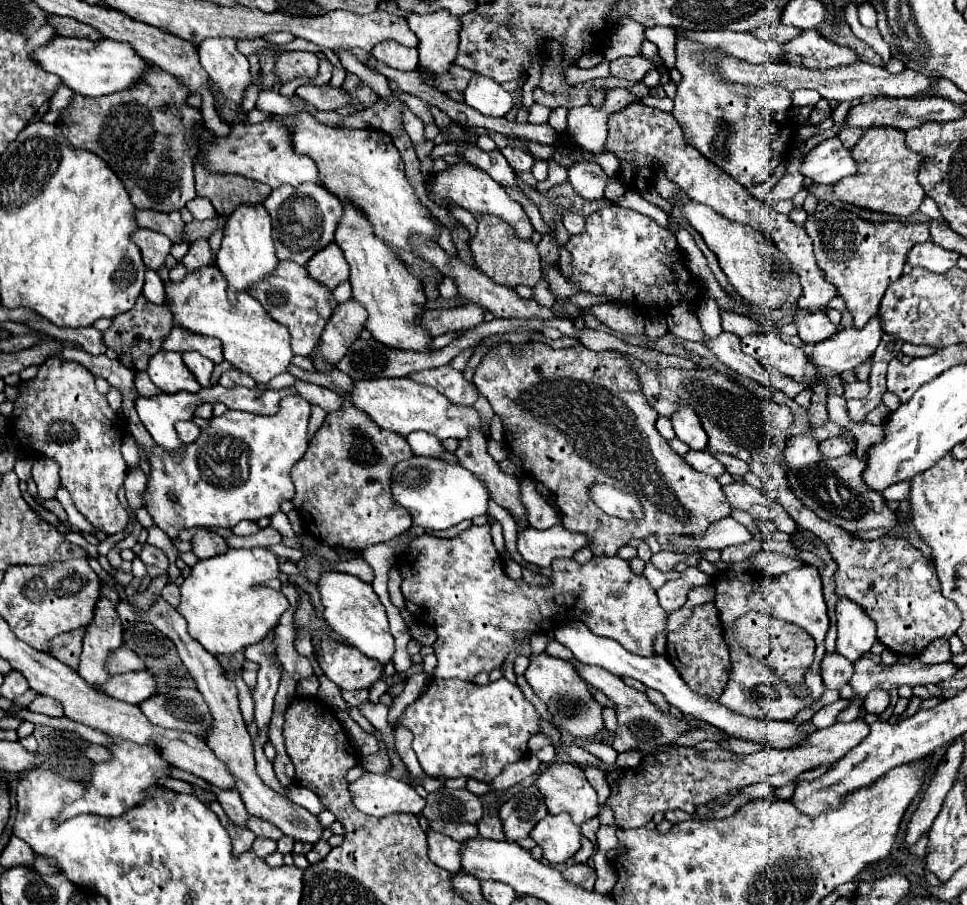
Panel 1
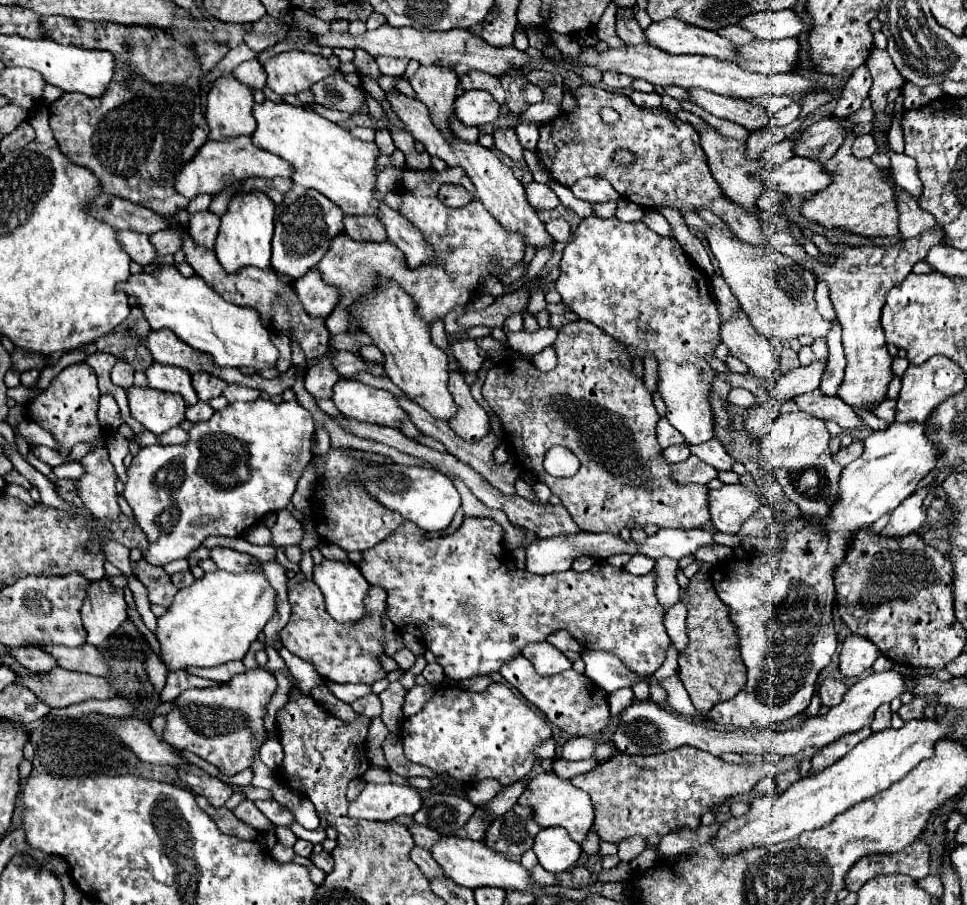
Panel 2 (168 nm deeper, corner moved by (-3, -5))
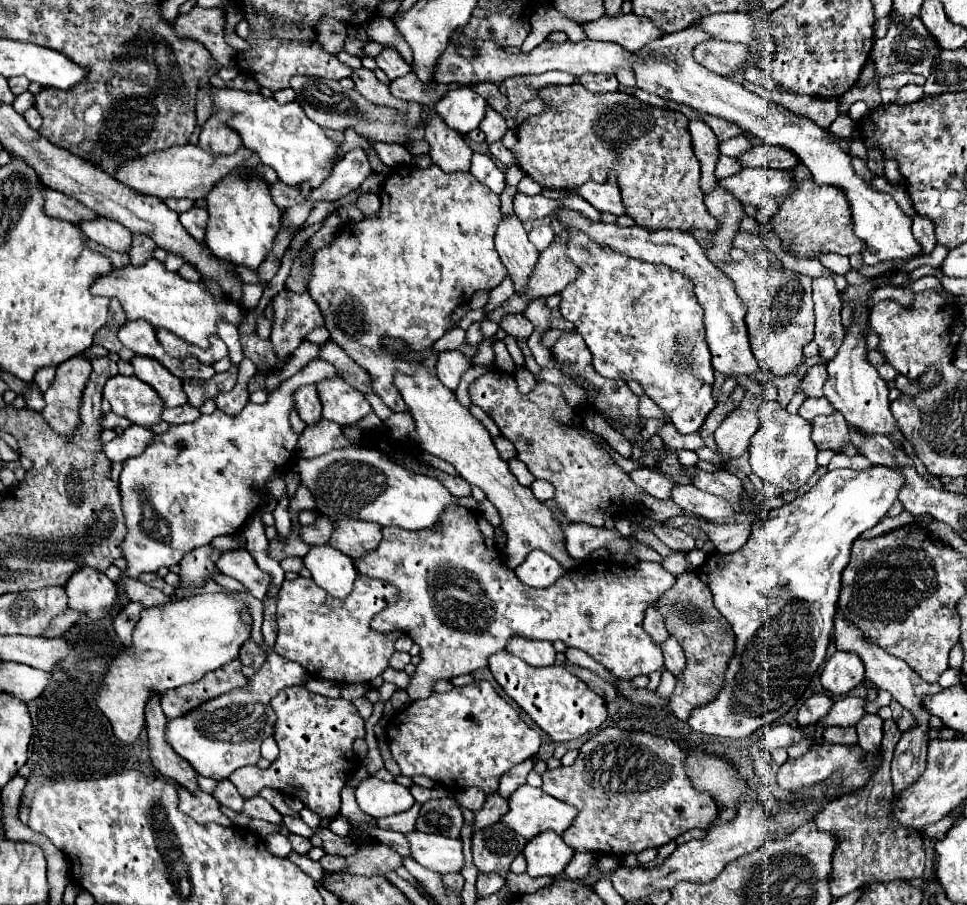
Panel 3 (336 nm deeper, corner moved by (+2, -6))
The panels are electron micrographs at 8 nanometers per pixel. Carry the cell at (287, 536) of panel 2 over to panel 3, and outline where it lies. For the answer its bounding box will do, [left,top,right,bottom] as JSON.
[301,516,333,544]

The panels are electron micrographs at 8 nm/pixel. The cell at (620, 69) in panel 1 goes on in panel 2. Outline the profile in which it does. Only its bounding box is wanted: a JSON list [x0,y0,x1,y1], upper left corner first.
[602,71,634,89]

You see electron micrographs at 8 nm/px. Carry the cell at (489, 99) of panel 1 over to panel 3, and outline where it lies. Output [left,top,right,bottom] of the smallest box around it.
[435,88,485,134]

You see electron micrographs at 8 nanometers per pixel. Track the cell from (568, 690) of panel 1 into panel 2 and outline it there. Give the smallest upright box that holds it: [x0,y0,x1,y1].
[522,643,572,677]

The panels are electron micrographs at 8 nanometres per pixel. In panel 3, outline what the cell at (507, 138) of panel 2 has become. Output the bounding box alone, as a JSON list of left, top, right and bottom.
[479,106,507,144]

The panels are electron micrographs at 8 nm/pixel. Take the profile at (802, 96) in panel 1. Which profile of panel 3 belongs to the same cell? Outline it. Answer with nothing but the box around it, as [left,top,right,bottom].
[633,28,923,266]

